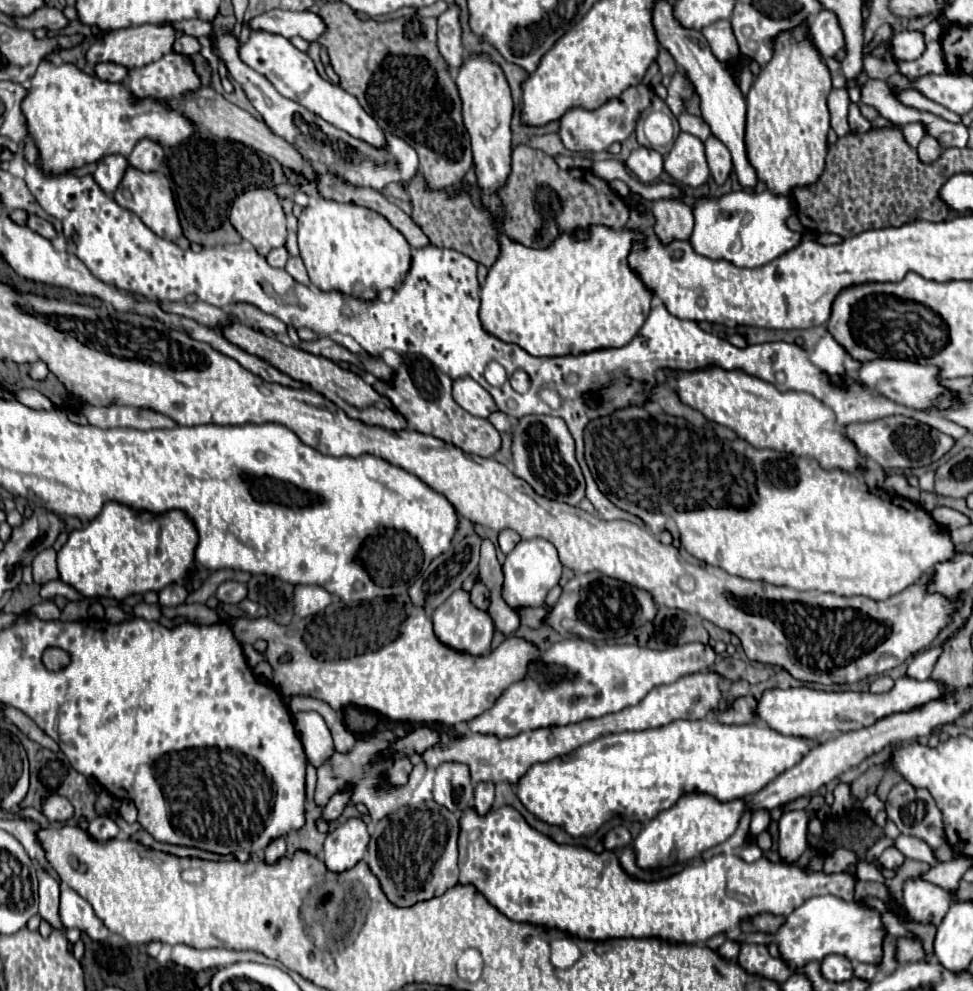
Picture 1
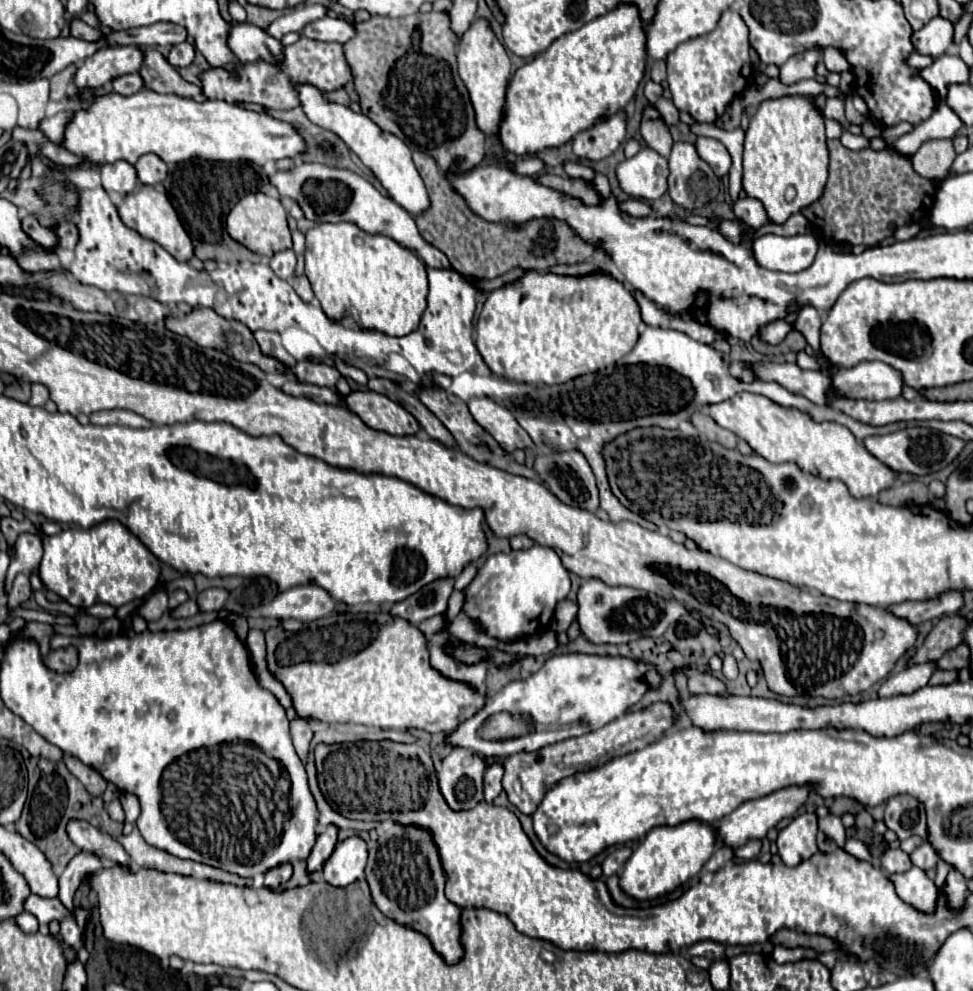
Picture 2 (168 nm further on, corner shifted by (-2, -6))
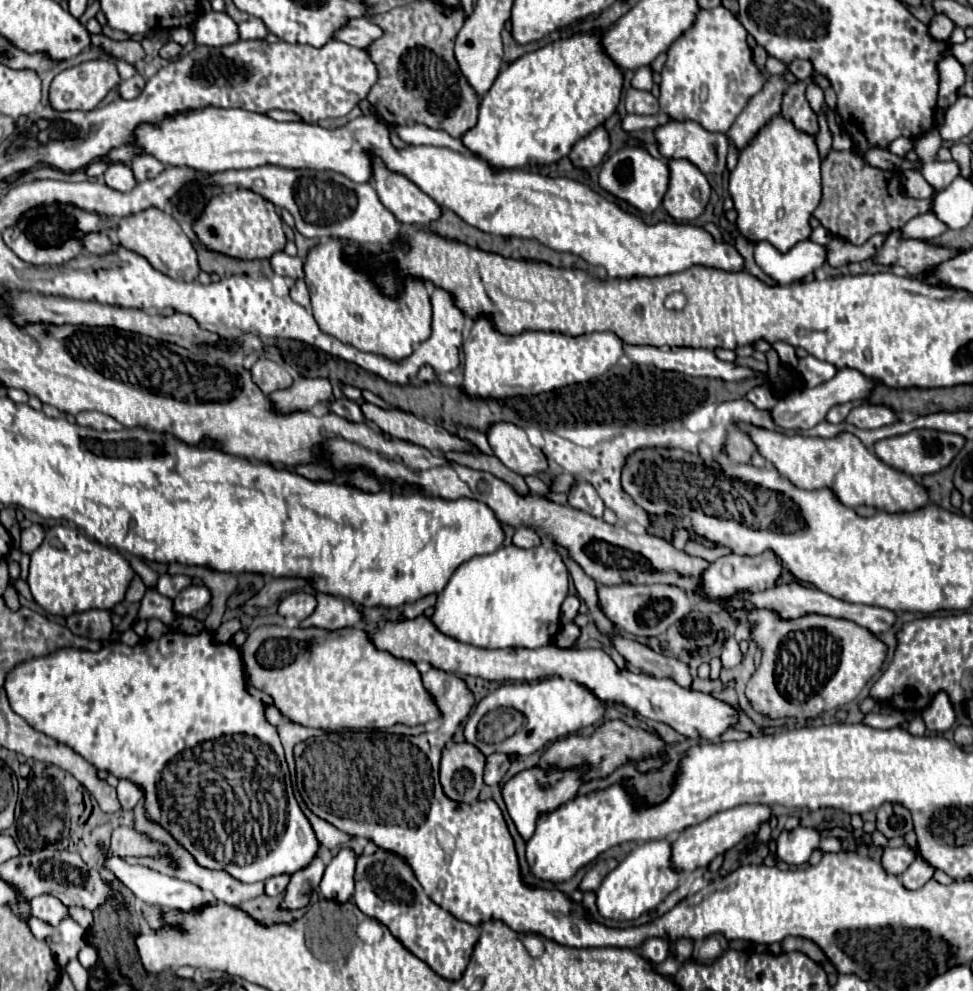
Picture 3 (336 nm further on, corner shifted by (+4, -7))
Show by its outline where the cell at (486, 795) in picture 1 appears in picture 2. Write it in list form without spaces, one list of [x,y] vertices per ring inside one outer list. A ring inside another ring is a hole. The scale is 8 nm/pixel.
[[[502,763],[488,764],[484,770],[483,786],[486,803],[492,803],[492,799],[498,797],[498,793],[502,791],[502,773],[504,773]]]

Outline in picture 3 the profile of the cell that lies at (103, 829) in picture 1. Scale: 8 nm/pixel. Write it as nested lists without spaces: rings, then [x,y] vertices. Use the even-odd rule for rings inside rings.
[[[34,916],[26,920],[30,932],[38,940],[46,940],[50,944],[50,950],[58,954],[58,964],[66,964],[70,958],[76,958],[79,951],[86,945],[86,930],[80,928],[72,918],[64,918],[62,924],[50,926]]]

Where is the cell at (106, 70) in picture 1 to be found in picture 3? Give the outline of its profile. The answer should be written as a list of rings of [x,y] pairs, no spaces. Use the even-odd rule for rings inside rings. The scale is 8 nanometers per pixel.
[[[134,74],[132,78],[128,78],[128,80],[122,80],[120,84],[118,84],[118,94],[122,96],[122,98],[126,98],[126,100],[132,100],[132,98],[136,98],[140,92],[142,92],[142,88],[144,88],[144,84],[146,84],[146,80],[144,80],[144,76],[142,74]]]

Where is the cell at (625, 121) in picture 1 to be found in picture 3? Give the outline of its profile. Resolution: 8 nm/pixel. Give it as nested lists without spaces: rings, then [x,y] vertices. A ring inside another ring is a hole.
[[[598,126],[572,146],[570,160],[576,168],[592,168],[604,160],[608,148],[610,148],[608,130],[604,126]]]

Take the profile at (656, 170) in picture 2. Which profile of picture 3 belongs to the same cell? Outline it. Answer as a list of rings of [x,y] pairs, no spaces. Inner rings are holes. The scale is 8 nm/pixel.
[[[624,146],[604,162],[600,172],[600,186],[612,196],[636,206],[640,212],[652,212],[662,204],[662,196],[668,188],[668,176],[668,164],[664,160],[650,156],[644,148]]]

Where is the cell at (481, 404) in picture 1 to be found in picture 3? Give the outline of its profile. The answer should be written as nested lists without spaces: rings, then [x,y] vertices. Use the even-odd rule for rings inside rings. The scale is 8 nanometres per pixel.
[[[494,422],[490,424],[486,436],[492,452],[520,476],[546,470],[546,456],[540,448],[528,442],[524,428],[512,422]]]

